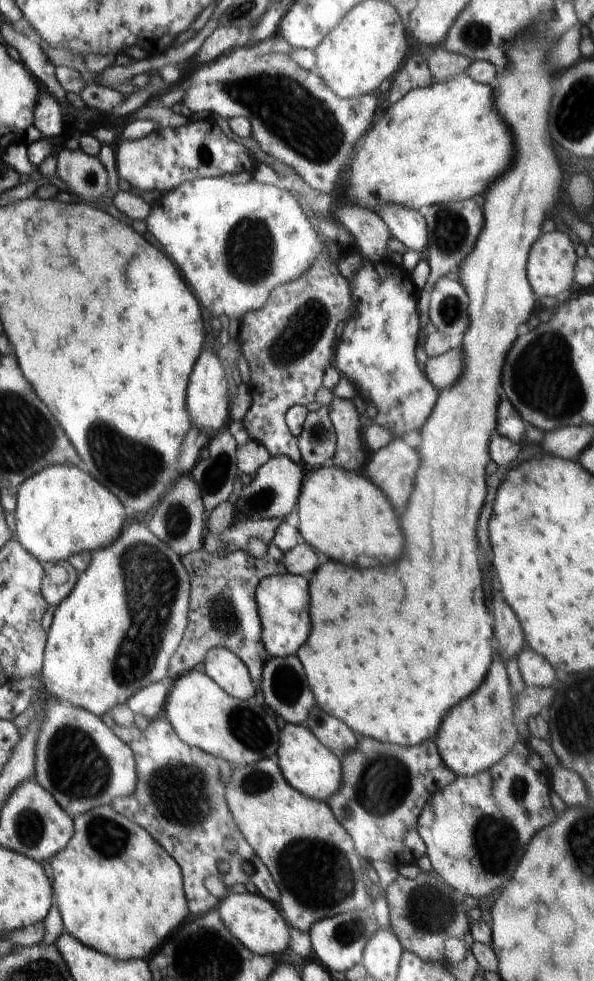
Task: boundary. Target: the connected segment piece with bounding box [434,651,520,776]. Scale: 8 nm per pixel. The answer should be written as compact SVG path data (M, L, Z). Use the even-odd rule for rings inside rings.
M499 651L476 692L455 704L442 719L434 738L443 763L457 776L472 776L492 768L517 743L519 733L514 725L514 696L510 692L505 664Z

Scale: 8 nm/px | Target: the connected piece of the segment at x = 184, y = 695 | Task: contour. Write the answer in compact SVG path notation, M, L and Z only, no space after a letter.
M201 668L189 670L179 676L169 689L163 715L170 721L178 738L191 747L227 760L234 766L255 765L259 760L273 758L279 747L281 730L276 725L274 714L260 706L254 698L240 700L223 691Z

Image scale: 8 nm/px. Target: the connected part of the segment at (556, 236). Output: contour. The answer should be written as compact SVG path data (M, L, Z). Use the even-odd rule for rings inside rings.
M548 232L542 234L530 248L527 260L527 277L532 290L540 296L540 298L554 298L560 296L566 298L572 282L574 282L574 269L577 261L575 254L575 244L568 238L568 234L562 232Z

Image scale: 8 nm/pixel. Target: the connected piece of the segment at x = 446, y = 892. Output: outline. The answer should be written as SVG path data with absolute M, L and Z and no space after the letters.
M420 870L413 879L399 874L383 893L388 902L390 928L398 934L404 950L413 952L420 960L438 964L445 956L447 938L468 937L473 916L468 916L454 889L434 870Z

